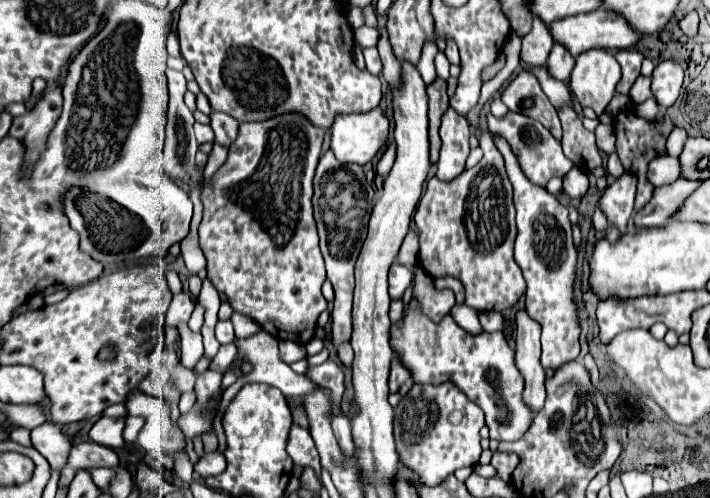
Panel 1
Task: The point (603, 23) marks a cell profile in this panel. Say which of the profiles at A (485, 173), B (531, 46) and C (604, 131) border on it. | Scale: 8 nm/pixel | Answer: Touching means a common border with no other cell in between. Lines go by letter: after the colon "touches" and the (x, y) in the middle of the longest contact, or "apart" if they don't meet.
A: apart
B: touches (551, 33)
C: apart

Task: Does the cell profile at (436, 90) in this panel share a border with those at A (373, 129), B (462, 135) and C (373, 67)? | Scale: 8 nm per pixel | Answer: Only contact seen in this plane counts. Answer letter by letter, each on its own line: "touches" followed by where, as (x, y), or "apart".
A: apart
B: touches (441, 117)
C: apart

